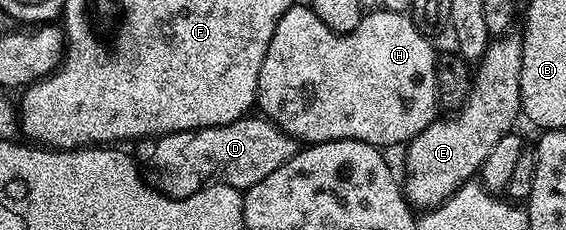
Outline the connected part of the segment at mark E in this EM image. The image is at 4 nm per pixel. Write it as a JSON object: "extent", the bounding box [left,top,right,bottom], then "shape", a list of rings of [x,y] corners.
{"extent":[403,34,523,210],"shape":[[[506,34],[500,38],[494,39],[485,53],[482,54],[481,59],[476,61],[475,71],[471,76],[471,87],[469,89],[469,99],[465,101],[462,108],[455,114],[446,115],[444,118],[435,118],[431,123],[427,125],[413,140],[409,141],[405,149],[405,169],[403,171],[403,191],[405,193],[406,200],[410,205],[417,210],[432,210],[437,207],[438,204],[442,204],[451,194],[455,194],[455,190],[459,190],[461,185],[472,181],[474,177],[480,173],[483,162],[487,158],[487,154],[491,154],[491,150],[495,146],[495,142],[499,142],[499,138],[503,138],[509,132],[514,131],[517,116],[522,115],[521,111],[521,59],[523,58],[523,50],[521,49],[521,37],[517,34]]]}

